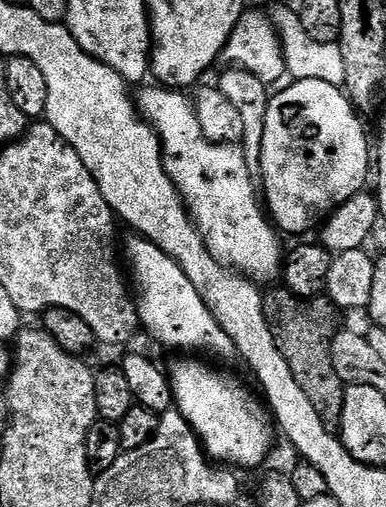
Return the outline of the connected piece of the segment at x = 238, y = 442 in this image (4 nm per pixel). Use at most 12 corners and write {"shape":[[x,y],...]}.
{"shape":[[202,362],[168,369],[174,405],[215,462],[264,464],[276,437],[248,390]]}

